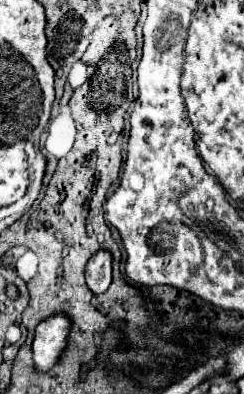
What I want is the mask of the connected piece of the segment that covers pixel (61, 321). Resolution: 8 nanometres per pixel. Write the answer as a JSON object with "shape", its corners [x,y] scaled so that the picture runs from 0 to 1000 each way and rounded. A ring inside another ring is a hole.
{"shape":[[[217,799],[152,825],[135,860],[135,911],[160,947],[193,947],[242,911],[250,891],[275,881],[283,810],[266,799]]]}

